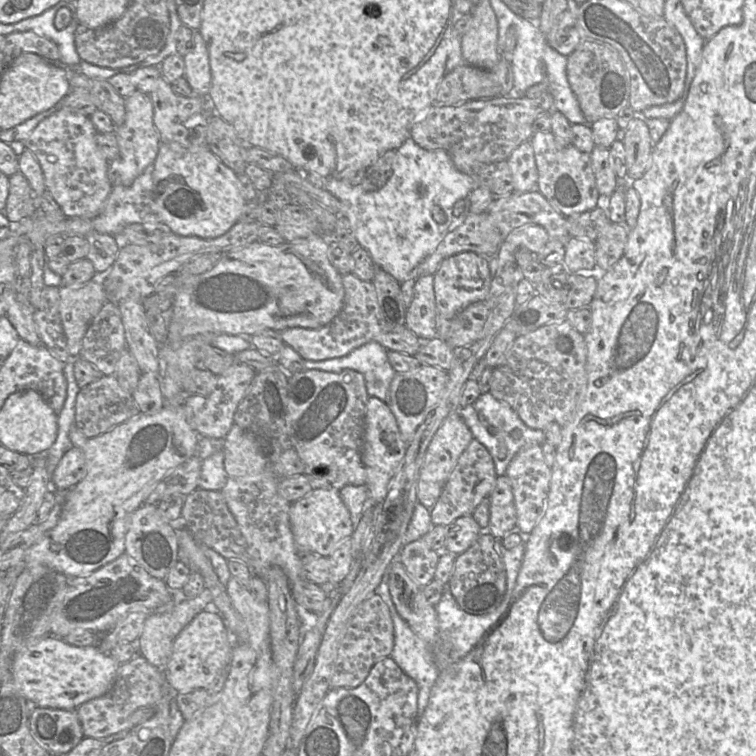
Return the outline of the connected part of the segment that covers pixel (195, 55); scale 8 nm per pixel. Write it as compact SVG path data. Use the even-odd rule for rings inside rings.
M199 31L194 32L193 46L183 59L185 63L184 77L190 84L193 95L208 96L212 86L210 55Z

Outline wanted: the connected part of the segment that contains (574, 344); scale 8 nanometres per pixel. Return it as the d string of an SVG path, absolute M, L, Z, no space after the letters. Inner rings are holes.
M568 321L544 325L517 336L503 361L493 369L489 392L509 405L530 428L544 430L551 423L567 424L583 398L588 385L588 346L585 336Z

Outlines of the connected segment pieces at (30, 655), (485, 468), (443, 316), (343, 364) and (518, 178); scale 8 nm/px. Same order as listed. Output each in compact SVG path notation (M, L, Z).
M46 635L15 654L11 672L17 692L25 699L35 702L38 707L76 710L81 704L110 690L119 665L111 656L101 652L97 645L77 647L66 643L62 638Z
M473 438L458 458L455 468L430 511L432 523L434 525L450 526L459 517L471 516L482 499L490 495L496 478L493 458L485 446Z
M464 251L444 259L434 274L437 337L446 341L450 322L464 308L475 302L483 302L491 285L488 258L475 252Z
M377 342L366 343L349 354L311 364L313 368L339 373L351 369L361 373L369 397L376 397L388 405L388 393L396 371L388 361L387 349Z
M530 141L520 144L507 161L512 173L514 192L524 193L537 189L538 169Z

